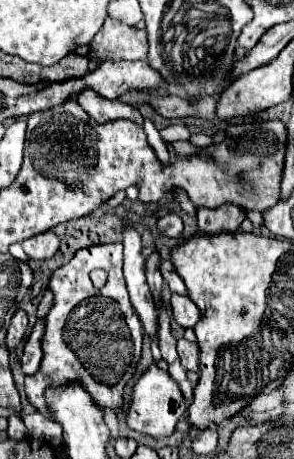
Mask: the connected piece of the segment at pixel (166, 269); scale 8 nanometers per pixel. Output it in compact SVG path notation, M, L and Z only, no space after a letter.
M160 260L160 272L164 280L166 280L166 284L170 286L170 290L172 290L172 292L182 294L182 296L186 296L186 294L188 294L188 292L186 292L186 286L184 286L184 282L182 282L182 278L178 276L176 268L174 268L173 264L169 260Z

